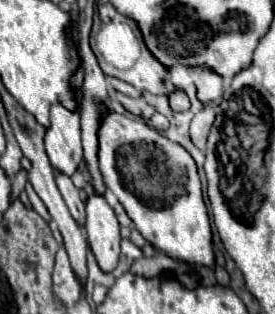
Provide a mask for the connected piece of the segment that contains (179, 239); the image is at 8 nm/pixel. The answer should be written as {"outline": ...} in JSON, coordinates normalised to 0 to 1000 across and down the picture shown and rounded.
{"outline":[[[389,350],[360,395],[360,535],[382,599],[425,624],[469,701],[556,790],[636,828],[775,847],[782,815],[767,796],[767,707],[738,650],[716,529],[673,471],[607,446],[593,427],[578,427],[549,395],[520,382],[476,382],[440,357]]]}

